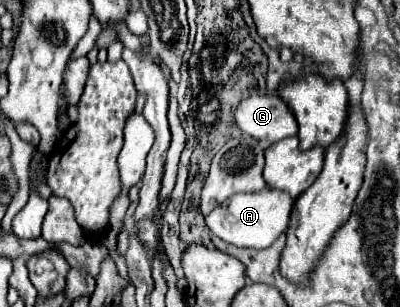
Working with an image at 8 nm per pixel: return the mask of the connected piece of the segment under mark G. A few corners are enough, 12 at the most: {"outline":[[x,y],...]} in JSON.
{"outline":[[277,95],[245,97],[235,121],[245,135],[277,143],[297,135]]}

